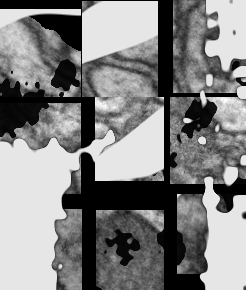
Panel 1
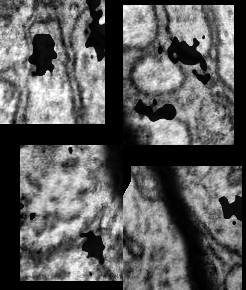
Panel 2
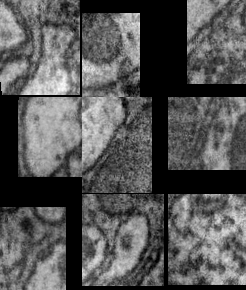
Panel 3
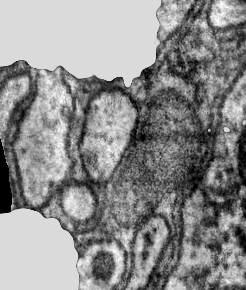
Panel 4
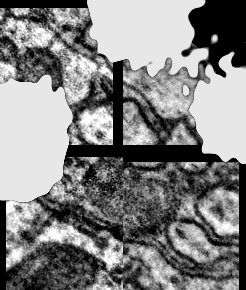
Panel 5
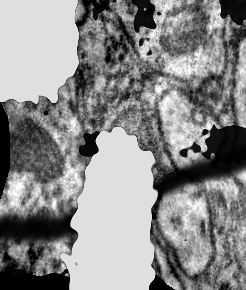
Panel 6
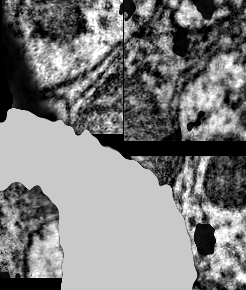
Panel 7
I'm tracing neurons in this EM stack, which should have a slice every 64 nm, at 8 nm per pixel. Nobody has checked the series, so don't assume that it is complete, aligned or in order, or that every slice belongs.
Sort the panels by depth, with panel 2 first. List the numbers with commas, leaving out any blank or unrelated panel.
2, 7, 4, 3, 1, 5, 6

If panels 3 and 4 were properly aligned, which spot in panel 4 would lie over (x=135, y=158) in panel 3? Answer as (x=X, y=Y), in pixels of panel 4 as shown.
(x=154, y=159)

